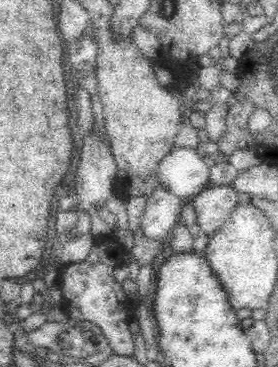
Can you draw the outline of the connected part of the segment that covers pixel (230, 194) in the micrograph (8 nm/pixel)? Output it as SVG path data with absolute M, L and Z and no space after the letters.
M209 186L191 198L190 203L195 211L199 234L211 238L221 231L229 219L231 210L238 203L238 192L232 186Z

